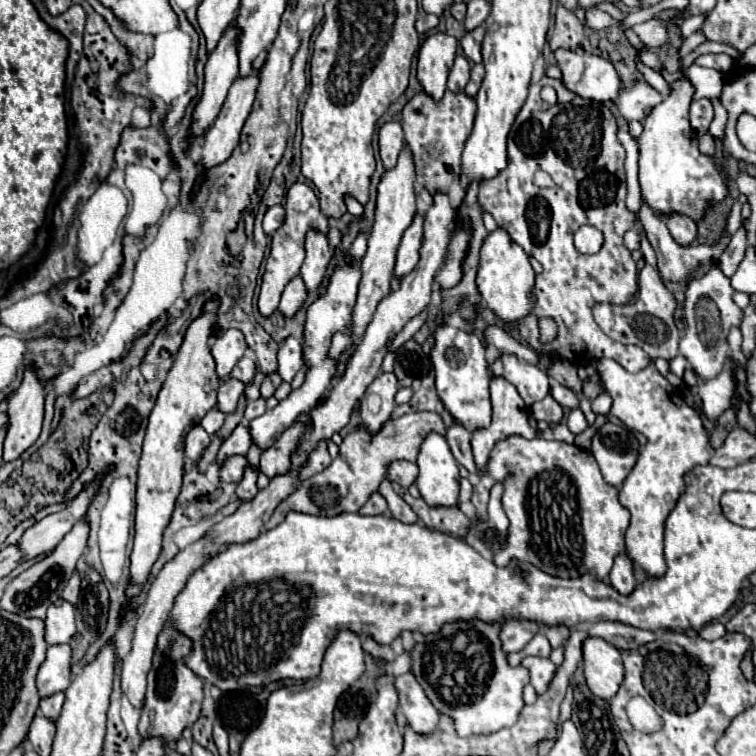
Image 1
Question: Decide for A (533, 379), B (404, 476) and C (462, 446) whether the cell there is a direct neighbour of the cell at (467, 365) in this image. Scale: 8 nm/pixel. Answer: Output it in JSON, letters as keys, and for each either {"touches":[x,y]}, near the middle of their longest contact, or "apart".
{"A":{"touches":[489,368]},"B":"apart","C":{"touches":[463,426]}}

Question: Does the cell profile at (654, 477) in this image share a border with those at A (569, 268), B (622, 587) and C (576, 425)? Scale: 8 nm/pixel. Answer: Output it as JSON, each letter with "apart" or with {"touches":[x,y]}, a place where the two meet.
{"A":{"touches":[621,364]},"B":{"touches":[629,558]},"C":"apart"}

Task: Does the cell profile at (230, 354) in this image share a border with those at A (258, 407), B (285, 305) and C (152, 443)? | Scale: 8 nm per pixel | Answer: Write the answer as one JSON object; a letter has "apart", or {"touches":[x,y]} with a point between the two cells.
{"A":"apart","B":"apart","C":{"touches":[214,363]}}

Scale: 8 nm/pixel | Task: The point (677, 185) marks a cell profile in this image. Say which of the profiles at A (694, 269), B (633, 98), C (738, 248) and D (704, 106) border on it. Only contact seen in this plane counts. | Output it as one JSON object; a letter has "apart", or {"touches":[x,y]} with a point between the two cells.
{"A":{"touches":[653,211]},"B":{"touches":[652,108]},"C":"apart","D":{"touches":[689,121]}}

